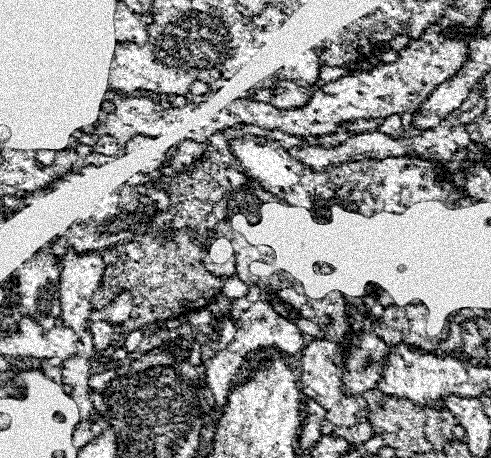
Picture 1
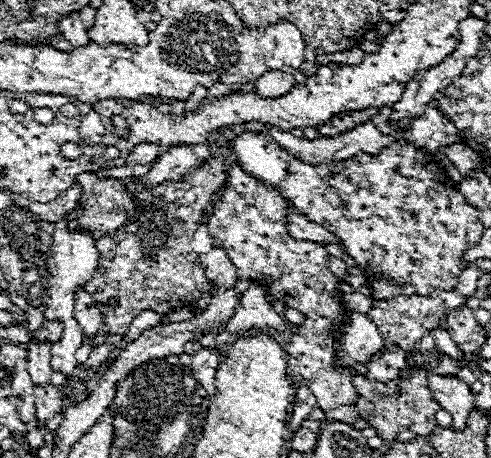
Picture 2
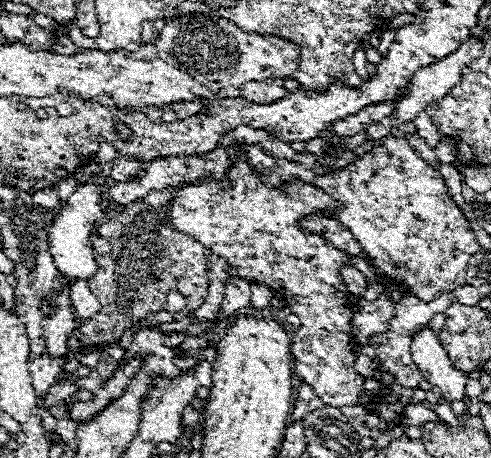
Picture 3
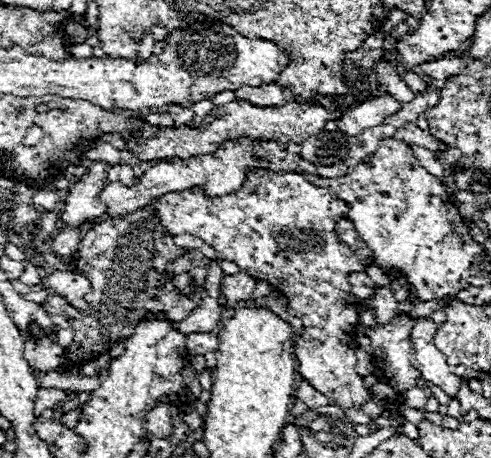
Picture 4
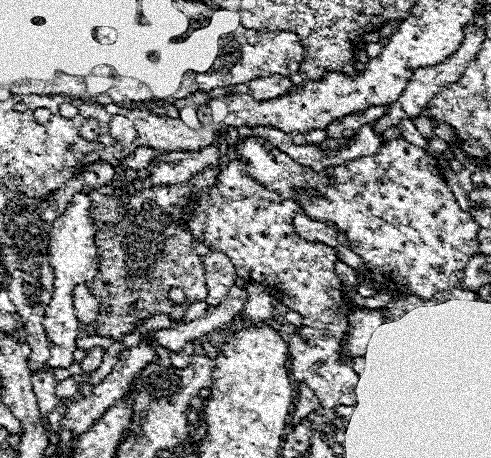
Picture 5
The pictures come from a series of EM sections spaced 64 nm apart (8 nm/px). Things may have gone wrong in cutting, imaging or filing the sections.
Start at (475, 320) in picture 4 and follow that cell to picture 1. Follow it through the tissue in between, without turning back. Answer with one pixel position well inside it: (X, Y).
(475, 347)

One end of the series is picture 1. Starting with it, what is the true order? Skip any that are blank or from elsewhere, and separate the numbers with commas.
1, 2, 5, 3, 4

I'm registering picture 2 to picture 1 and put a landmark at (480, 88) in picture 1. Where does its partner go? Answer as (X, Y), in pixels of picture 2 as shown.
(467, 73)

